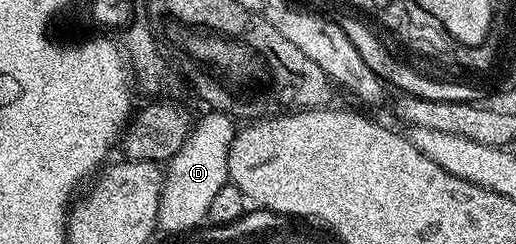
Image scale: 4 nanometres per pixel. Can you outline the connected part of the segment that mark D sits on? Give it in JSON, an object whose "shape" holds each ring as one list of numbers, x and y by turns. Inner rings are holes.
{"shape":[[209,109,204,113,206,115,202,119,196,120,189,139,167,163,158,213,165,227,189,227,201,215,207,218,207,208,211,206,215,193,219,193,219,189,229,182,229,146,235,134,234,120,222,111]]}

